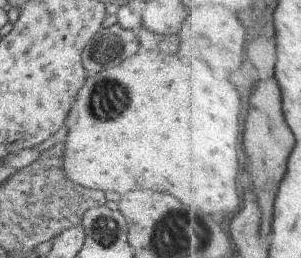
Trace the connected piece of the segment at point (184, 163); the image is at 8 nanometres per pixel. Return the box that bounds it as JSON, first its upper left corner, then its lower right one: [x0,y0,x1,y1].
[61,50,243,212]

